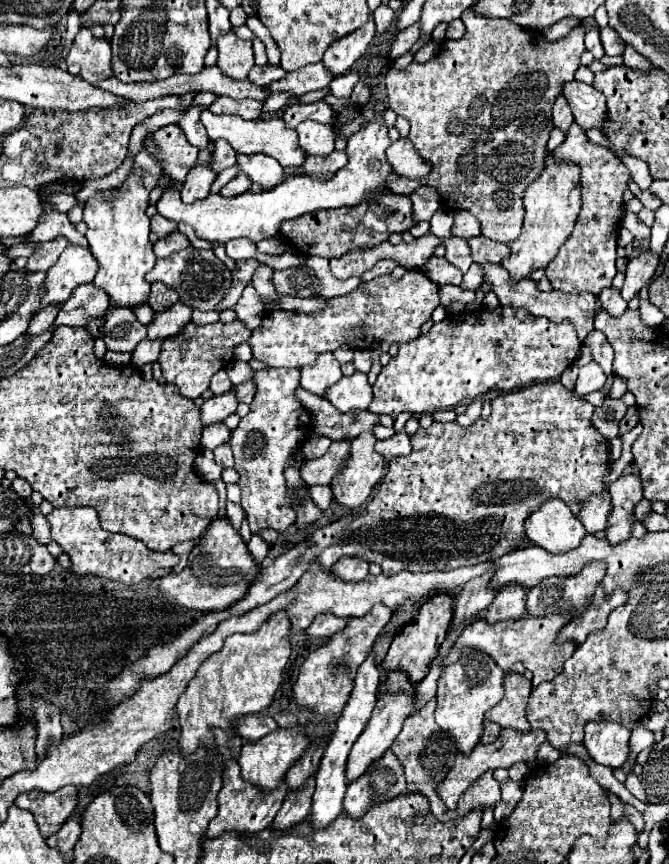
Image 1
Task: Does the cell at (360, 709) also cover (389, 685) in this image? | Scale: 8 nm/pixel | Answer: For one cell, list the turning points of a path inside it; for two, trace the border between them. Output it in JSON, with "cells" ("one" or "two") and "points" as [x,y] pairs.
{"cells":"two","points":[[349,782],[346,778],[346,766],[350,750],[354,742],[364,731],[364,728],[367,728],[376,705],[376,692],[381,676],[378,664]]}

